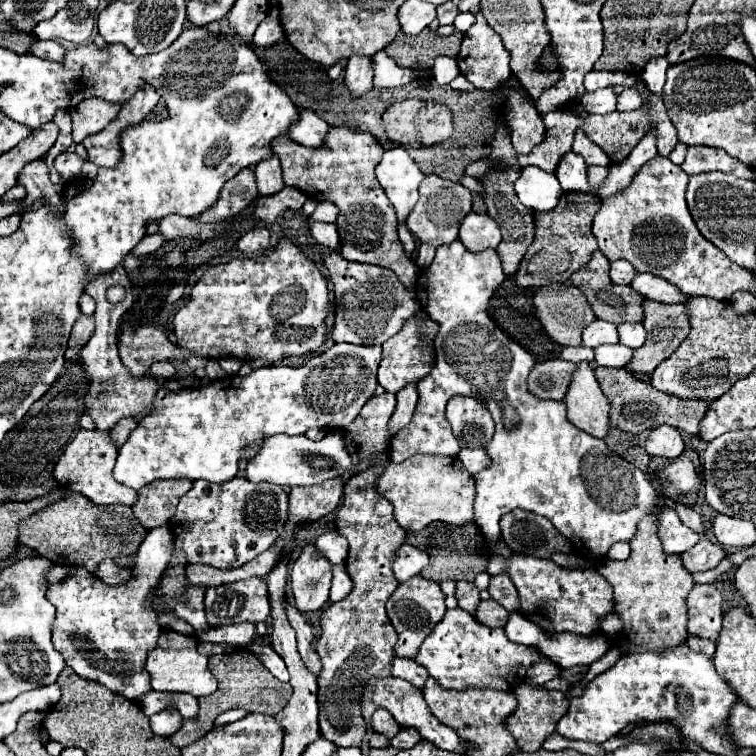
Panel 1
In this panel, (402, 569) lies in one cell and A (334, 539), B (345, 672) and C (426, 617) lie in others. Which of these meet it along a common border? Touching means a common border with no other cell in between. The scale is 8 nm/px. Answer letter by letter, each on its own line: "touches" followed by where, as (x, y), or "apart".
A: apart
B: touches (393, 561)
C: touches (409, 577)

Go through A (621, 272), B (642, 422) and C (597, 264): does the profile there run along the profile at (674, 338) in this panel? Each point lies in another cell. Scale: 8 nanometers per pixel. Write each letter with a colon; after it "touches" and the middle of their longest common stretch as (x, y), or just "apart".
A: apart
B: touches (630, 371)
C: touches (643, 310)

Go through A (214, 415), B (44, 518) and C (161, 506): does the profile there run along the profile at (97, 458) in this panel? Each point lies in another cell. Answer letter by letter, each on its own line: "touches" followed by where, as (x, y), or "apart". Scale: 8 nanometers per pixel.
A: touches (116, 479)
B: touches (92, 500)
C: touches (136, 499)

